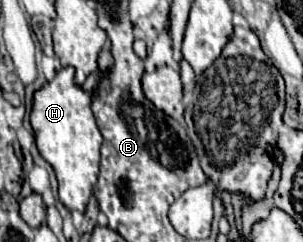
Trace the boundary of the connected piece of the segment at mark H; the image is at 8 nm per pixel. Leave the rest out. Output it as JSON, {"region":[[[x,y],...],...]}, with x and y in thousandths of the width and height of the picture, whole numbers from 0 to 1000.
{"region":[[[211,277],[185,318],[112,384],[99,508],[132,640],[172,682],[191,740],[191,822],[224,872],[284,872],[304,773],[323,748],[337,550],[297,459],[297,393],[244,351],[244,285]]]}

